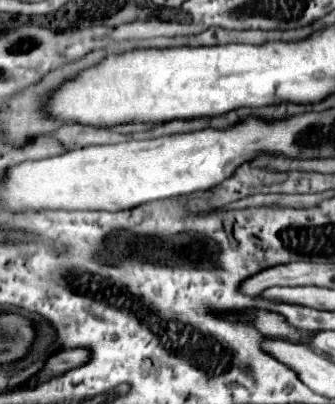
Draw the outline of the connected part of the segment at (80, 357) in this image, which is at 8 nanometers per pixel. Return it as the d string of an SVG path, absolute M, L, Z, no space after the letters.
M65 348L59 350L55 354L51 354L51 358L47 358L47 362L43 364L43 368L35 374L35 378L31 378L31 382L27 382L27 386L39 386L41 382L49 382L51 378L57 378L59 374L65 374L73 368L79 368L87 362L89 358L89 350L87 348Z

